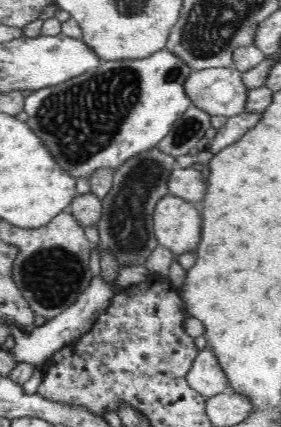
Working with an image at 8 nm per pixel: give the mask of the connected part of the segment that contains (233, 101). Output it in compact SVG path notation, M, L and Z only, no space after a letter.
M236 68L192 69L182 81L183 94L212 116L238 116L246 108L249 88Z

